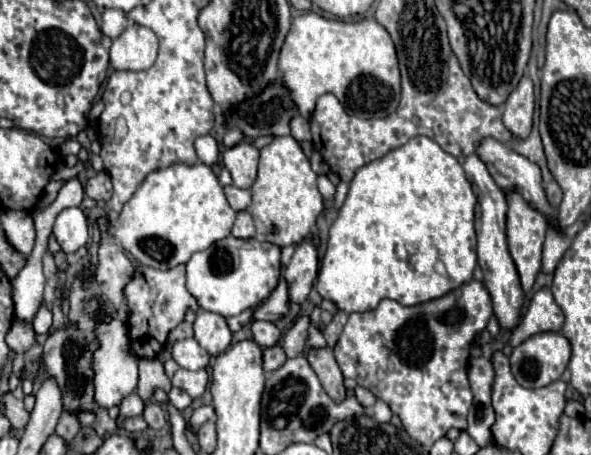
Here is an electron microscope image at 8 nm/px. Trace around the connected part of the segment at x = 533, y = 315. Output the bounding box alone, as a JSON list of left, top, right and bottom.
[509,288,563,346]

